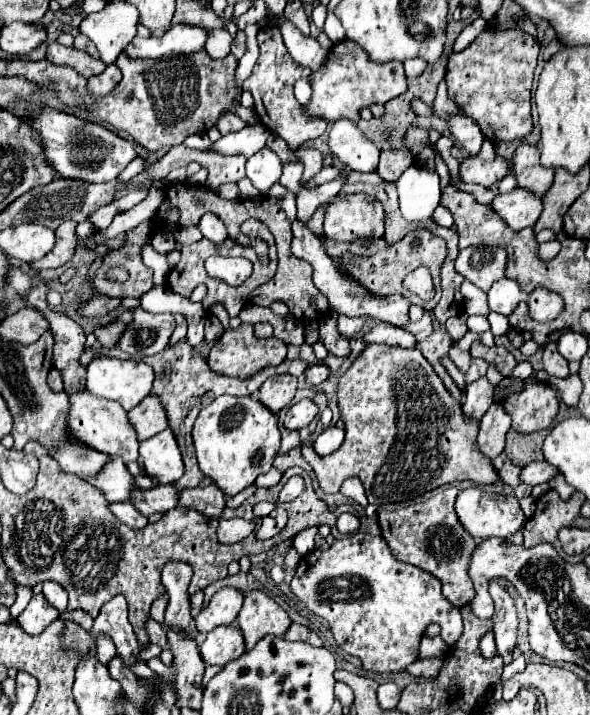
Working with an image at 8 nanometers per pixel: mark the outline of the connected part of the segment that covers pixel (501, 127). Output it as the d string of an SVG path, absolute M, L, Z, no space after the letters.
M520 29L482 31L468 49L452 53L446 65L446 85L450 99L472 117L484 137L492 143L516 141L532 131L530 93L536 61L540 55L538 41Z

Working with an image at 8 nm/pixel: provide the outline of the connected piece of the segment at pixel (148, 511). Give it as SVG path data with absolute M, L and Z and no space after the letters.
M156 485L148 491L140 489L140 493L132 497L132 503L144 517L150 517L152 513L166 513L178 505L178 491L174 485Z

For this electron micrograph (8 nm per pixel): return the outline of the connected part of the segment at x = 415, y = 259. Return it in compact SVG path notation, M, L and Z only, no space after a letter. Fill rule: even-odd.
M418 227L416 231L408 233L402 241L398 243L388 243L384 241L384 237L378 237L378 239L360 239L360 241L334 241L326 235L320 237L322 239L322 245L326 249L326 253L332 257L332 261L336 263L336 267L346 273L348 277L352 277L356 283L360 283L368 293L372 293L374 297L388 297L388 295L402 295L406 297L410 303L416 303L416 305L422 305L426 311L434 309L438 297L434 297L432 301L422 301L418 299L416 295L408 293L406 289L402 289L402 279L404 275L408 275L410 271L414 271L416 267L428 267L430 269L430 275L432 275L432 281L440 281L440 263L444 261L446 257L446 243L442 237L436 237L432 235L428 229L424 227ZM418 237L420 239L420 247L418 249L412 249L410 247L410 239Z

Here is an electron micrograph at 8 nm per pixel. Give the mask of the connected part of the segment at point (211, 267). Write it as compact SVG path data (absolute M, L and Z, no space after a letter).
M208 257L206 271L216 279L238 286L252 273L252 263L244 257Z

